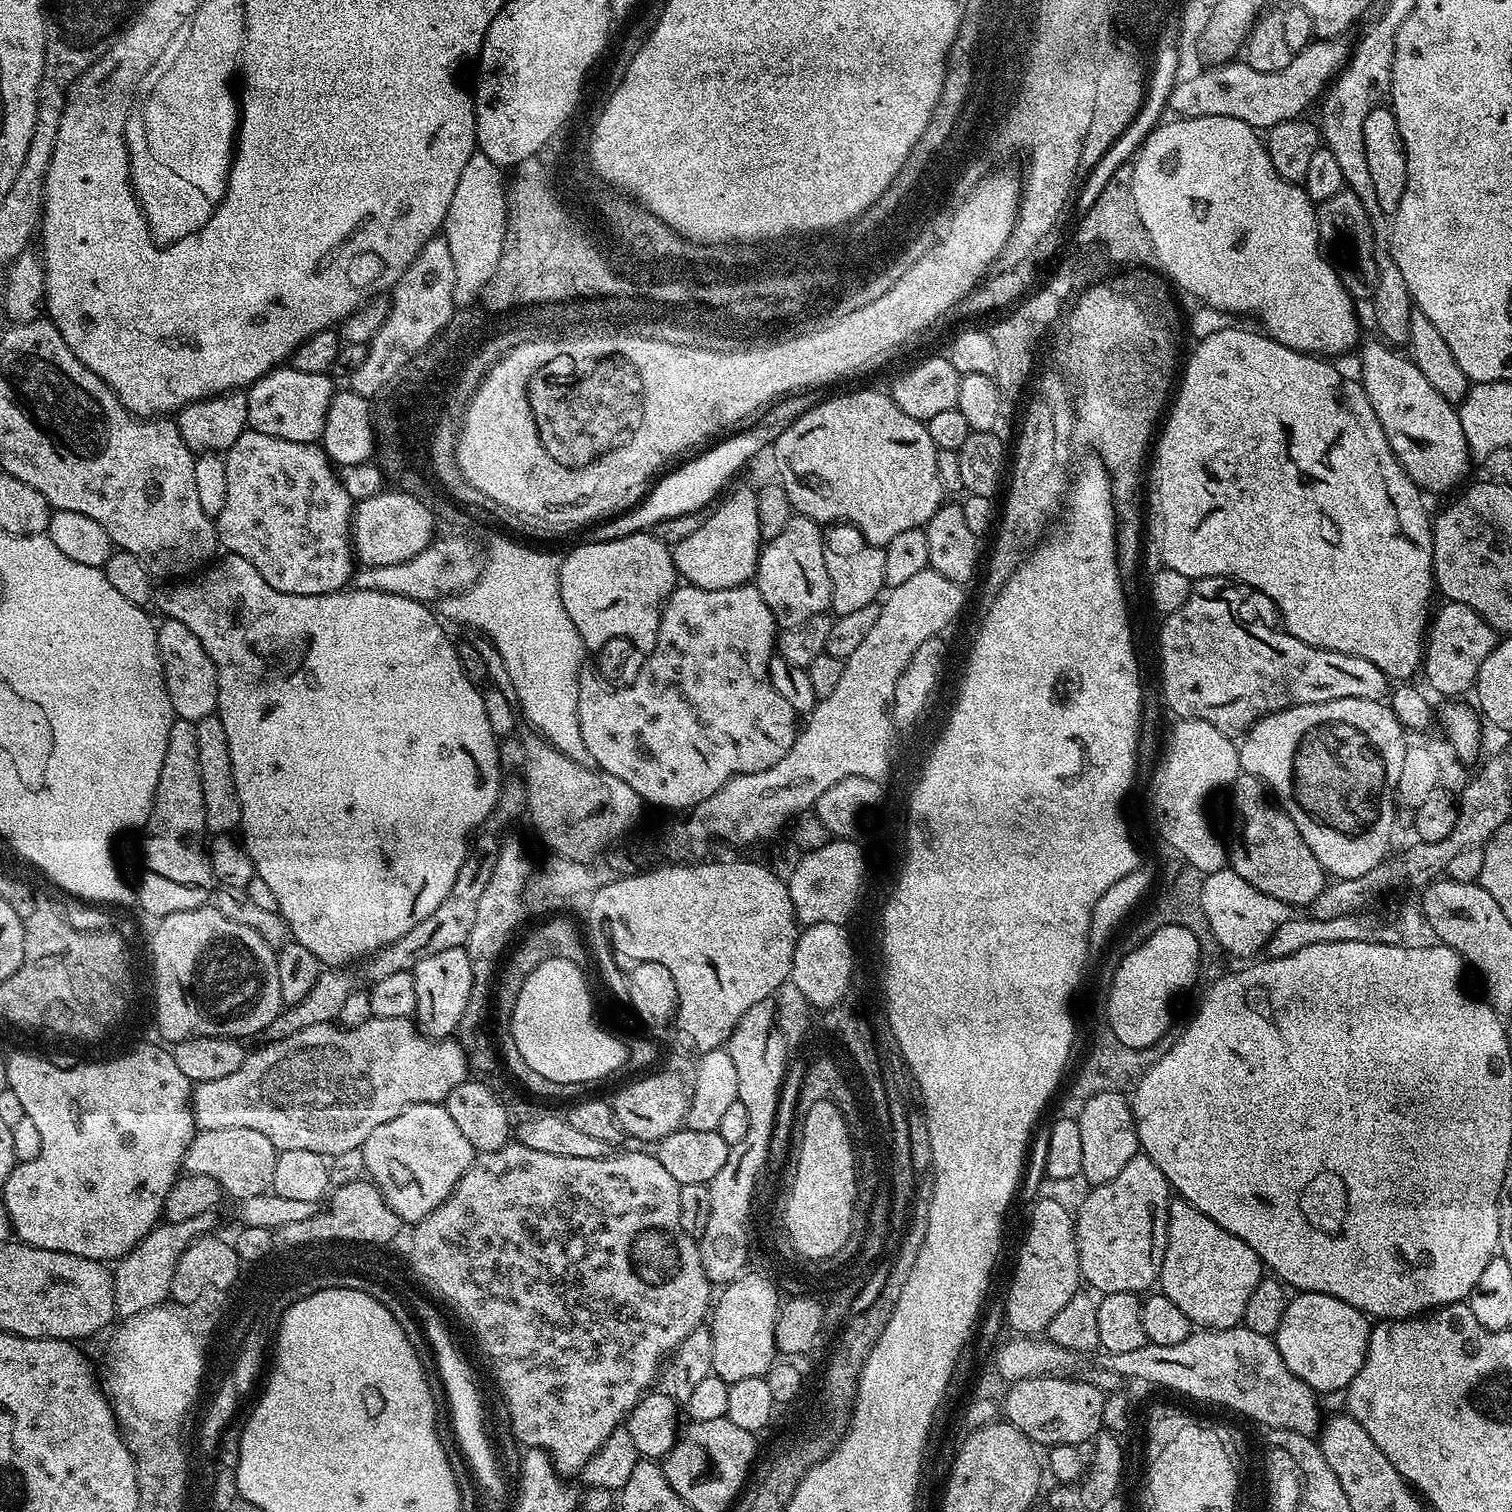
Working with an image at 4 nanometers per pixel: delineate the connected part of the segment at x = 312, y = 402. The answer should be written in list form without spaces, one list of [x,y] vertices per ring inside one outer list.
[[[291,366],[272,369],[247,389],[248,428],[284,441],[317,443],[323,437],[326,414],[336,392],[331,381],[327,373],[308,374]]]

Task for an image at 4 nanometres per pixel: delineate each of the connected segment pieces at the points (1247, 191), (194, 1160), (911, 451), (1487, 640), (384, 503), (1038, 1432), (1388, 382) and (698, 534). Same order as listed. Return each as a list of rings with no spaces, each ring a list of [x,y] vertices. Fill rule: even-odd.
[[[1189,116],[1172,118],[1169,124],[1161,123],[1145,138],[1131,161],[1132,196],[1138,218],[1141,219],[1142,226],[1145,227],[1145,232],[1158,256],[1159,267],[1173,285],[1176,283],[1178,287],[1185,288],[1190,295],[1197,296],[1201,305],[1229,314],[1253,312],[1260,319],[1259,327],[1282,346],[1292,348],[1296,352],[1315,354],[1321,358],[1336,358],[1341,353],[1351,353],[1357,347],[1356,339],[1360,336],[1360,324],[1356,321],[1357,305],[1342,286],[1342,282],[1336,276],[1336,269],[1322,251],[1320,235],[1316,229],[1317,205],[1307,196],[1300,184],[1291,184],[1286,178],[1282,178],[1282,174],[1278,174],[1278,170],[1274,170],[1274,162],[1270,162],[1265,141],[1261,137],[1259,140],[1256,136],[1259,136],[1257,129],[1251,128],[1246,122],[1238,122],[1238,118]]]
[[[200,1130],[186,1150],[182,1168],[187,1174],[206,1174],[206,1178],[214,1178],[214,1182],[222,1186],[225,1197],[233,1196],[233,1201],[239,1202],[271,1189],[277,1155],[278,1150],[270,1138],[266,1138],[266,1134],[258,1134],[258,1130]]]
[[[872,387],[871,390],[865,391],[864,395],[855,395],[851,390],[845,391],[844,394],[845,396],[832,396],[829,400],[821,399],[806,414],[802,414],[802,418],[798,418],[786,430],[782,430],[782,434],[770,449],[770,455],[776,459],[776,468],[780,471],[778,480],[783,484],[786,494],[790,498],[793,513],[815,520],[821,526],[831,526],[837,522],[853,524],[866,538],[866,542],[883,548],[890,542],[890,538],[903,534],[905,530],[924,528],[928,519],[940,509],[946,496],[946,490],[938,478],[936,447],[928,433],[927,423],[910,418],[910,414],[906,414],[906,410],[899,408],[887,391]]]
[[[1451,602],[1441,603],[1441,608],[1435,609],[1430,620],[1430,631],[1426,636],[1426,647],[1422,657],[1422,676],[1428,679],[1428,684],[1444,698],[1460,698],[1463,692],[1473,691],[1478,670],[1482,662],[1486,662],[1486,654],[1494,650],[1498,642],[1495,628],[1487,624],[1484,619],[1470,606],[1462,606]]]
[[[383,490],[376,496],[361,500],[355,505],[352,513],[352,551],[355,559],[369,568],[394,566],[398,562],[406,562],[422,554],[422,550],[426,550],[426,546],[432,543],[434,539],[432,531],[435,528],[438,528],[438,521],[425,501],[397,490],[390,490],[390,492]]]
[[[1064,1374],[1035,1376],[1011,1381],[1007,1388],[1004,1404],[1002,1400],[1003,1415],[1004,1412],[1008,1415],[1005,1416],[1007,1423],[1013,1424],[1037,1446],[1086,1444],[1095,1441],[1104,1427],[1103,1404],[1106,1396],[1083,1378],[1069,1378]]]
[[[1372,340],[1361,345],[1360,382],[1370,406],[1377,415],[1387,442],[1400,464],[1425,491],[1444,492],[1454,487],[1465,474],[1470,461],[1468,443],[1462,432],[1459,411],[1441,397],[1423,377],[1412,360],[1396,353],[1387,343]]]
[[[748,488],[731,492],[704,516],[702,526],[698,526],[690,538],[678,542],[672,548],[672,560],[676,564],[677,573],[687,583],[699,588],[726,590],[747,584],[756,575],[756,563],[762,547],[756,492]]]

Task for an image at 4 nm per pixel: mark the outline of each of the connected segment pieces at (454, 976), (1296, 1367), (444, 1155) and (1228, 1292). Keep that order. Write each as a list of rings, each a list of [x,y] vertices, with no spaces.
[[[467,947],[454,950],[442,950],[439,954],[432,954],[411,971],[414,978],[414,990],[418,993],[415,1023],[421,1032],[429,1038],[448,1038],[459,1029],[462,1018],[466,1014],[466,1006],[470,1002],[470,990],[474,986],[474,970],[470,970],[470,958]]]
[[[1300,1292],[1287,1301],[1274,1341],[1292,1375],[1316,1394],[1347,1388],[1368,1353],[1369,1317],[1330,1294]]]
[[[443,1103],[415,1104],[400,1112],[398,1118],[382,1122],[382,1126],[370,1130],[362,1151],[367,1179],[376,1185],[390,1210],[404,1222],[429,1216],[452,1193],[474,1159],[470,1142],[466,1142]]]
[[[1176,1198],[1169,1203],[1168,1245],[1162,1258],[1158,1288],[1162,1295],[1174,1302],[1174,1306],[1178,1306],[1178,1310],[1182,1310],[1182,1314],[1186,1314],[1186,1318],[1192,1320],[1193,1325],[1201,1329],[1237,1327],[1245,1313],[1246,1302],[1254,1292],[1254,1286],[1258,1286],[1265,1272],[1258,1254],[1254,1254],[1254,1250],[1250,1250],[1242,1238],[1234,1238],[1234,1234],[1222,1230],[1218,1222],[1202,1214],[1202,1210],[1190,1206],[1190,1202]]]

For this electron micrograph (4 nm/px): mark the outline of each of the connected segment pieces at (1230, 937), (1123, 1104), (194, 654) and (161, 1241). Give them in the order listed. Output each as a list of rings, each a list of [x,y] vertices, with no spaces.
[[[1225,866],[1207,873],[1202,882],[1202,905],[1206,910],[1207,921],[1214,930],[1214,935],[1225,953],[1232,956],[1252,956],[1256,951],[1267,949],[1270,934],[1282,926],[1290,918],[1289,905],[1283,904],[1278,898],[1270,898],[1270,894],[1262,894],[1246,878],[1238,878],[1238,874],[1231,866]]]
[[[1103,1091],[1081,1103],[1076,1119],[1082,1143],[1082,1175],[1091,1187],[1104,1185],[1123,1169],[1130,1158],[1139,1153],[1136,1123],[1133,1121],[1131,1101],[1121,1091]]]
[[[167,618],[159,621],[156,637],[173,713],[179,719],[193,722],[213,715],[218,702],[218,674],[214,662],[210,662],[210,654],[202,650],[202,642],[198,642],[182,622]]]
[[[207,1212],[186,1222],[161,1222],[150,1230],[150,1234],[146,1234],[146,1238],[142,1238],[142,1242],[138,1242],[138,1246],[134,1246],[134,1250],[120,1257],[112,1273],[117,1313],[127,1318],[165,1303],[172,1290],[174,1266],[178,1258],[182,1258],[182,1254],[192,1243],[215,1229],[212,1227],[216,1224],[216,1218],[216,1212]]]

